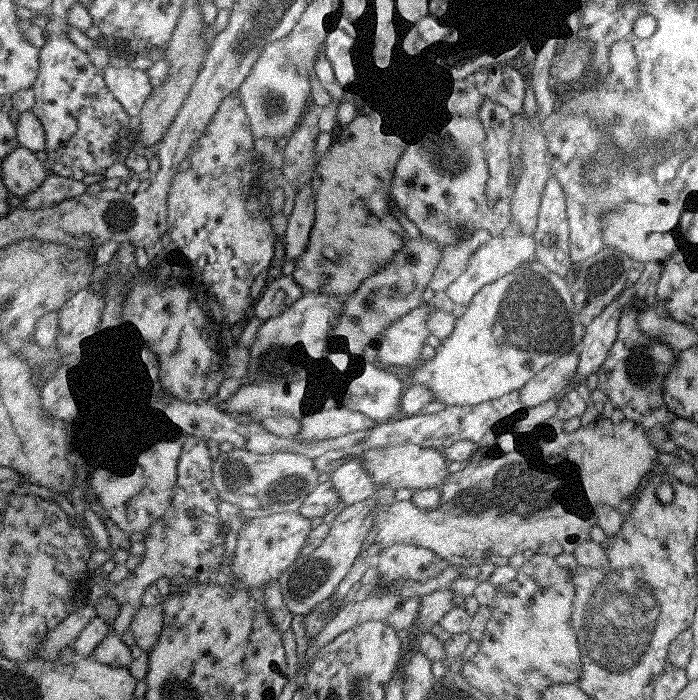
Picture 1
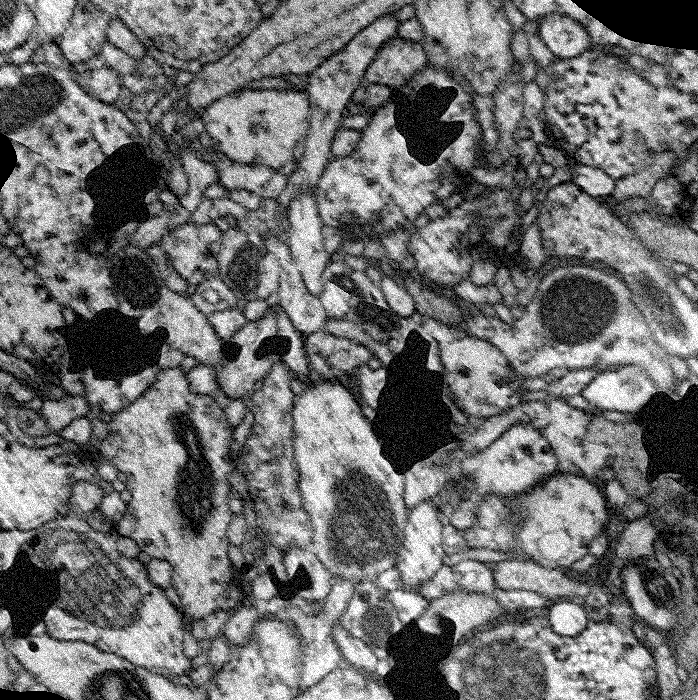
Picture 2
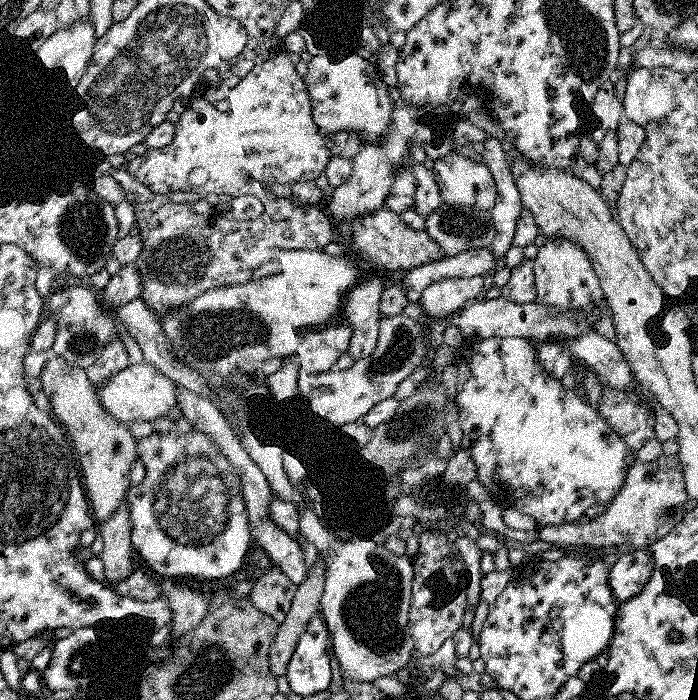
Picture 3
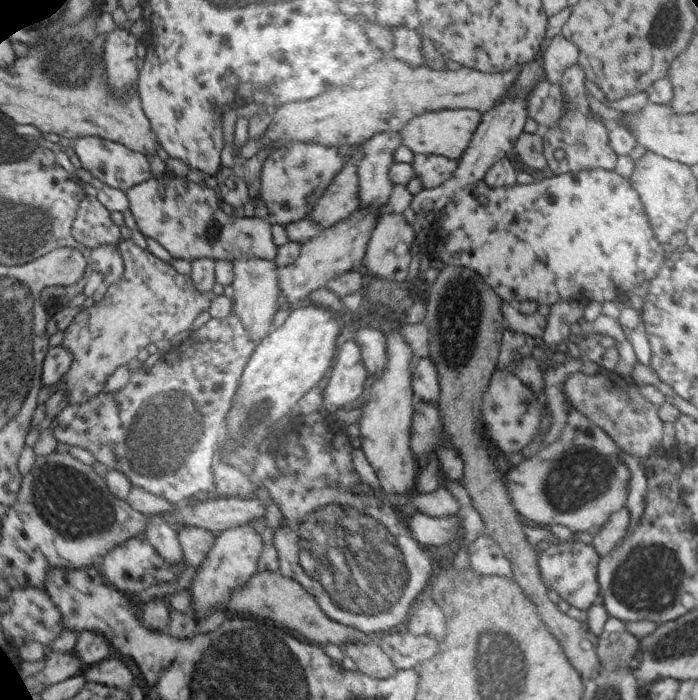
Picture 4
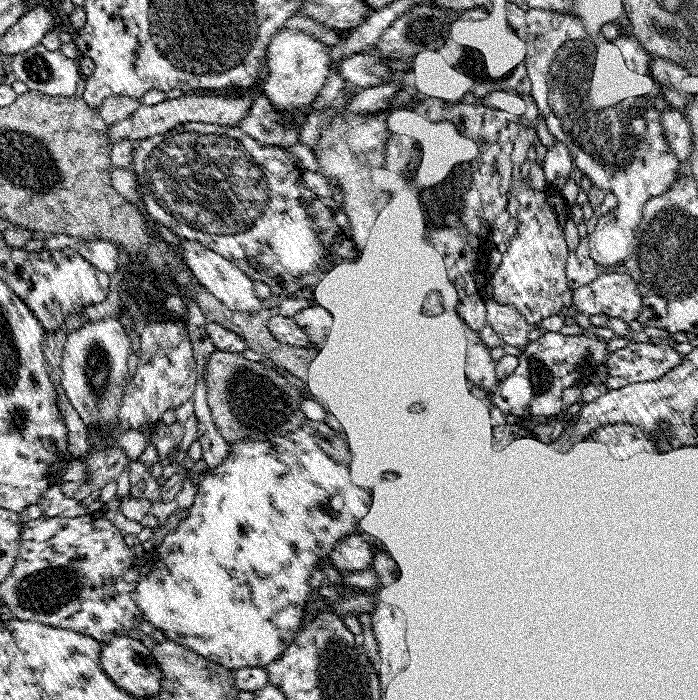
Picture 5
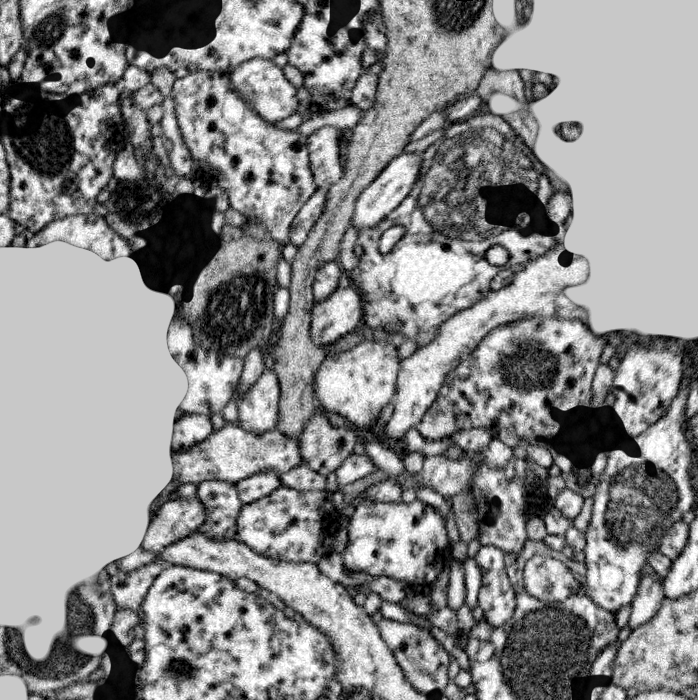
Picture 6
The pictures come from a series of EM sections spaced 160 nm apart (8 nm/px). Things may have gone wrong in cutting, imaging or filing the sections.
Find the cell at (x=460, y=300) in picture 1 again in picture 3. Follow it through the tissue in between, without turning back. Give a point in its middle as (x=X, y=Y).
(x=142, y=391)

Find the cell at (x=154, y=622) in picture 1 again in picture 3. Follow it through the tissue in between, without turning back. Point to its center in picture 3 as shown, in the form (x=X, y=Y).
(x=604, y=109)

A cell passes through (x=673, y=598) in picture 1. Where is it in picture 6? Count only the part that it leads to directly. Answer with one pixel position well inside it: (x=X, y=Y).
(x=646, y=484)

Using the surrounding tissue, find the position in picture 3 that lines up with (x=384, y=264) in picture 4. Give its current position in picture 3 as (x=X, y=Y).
(x=431, y=309)

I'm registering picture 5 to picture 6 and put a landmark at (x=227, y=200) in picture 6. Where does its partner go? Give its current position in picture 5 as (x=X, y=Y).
(x=178, y=409)

